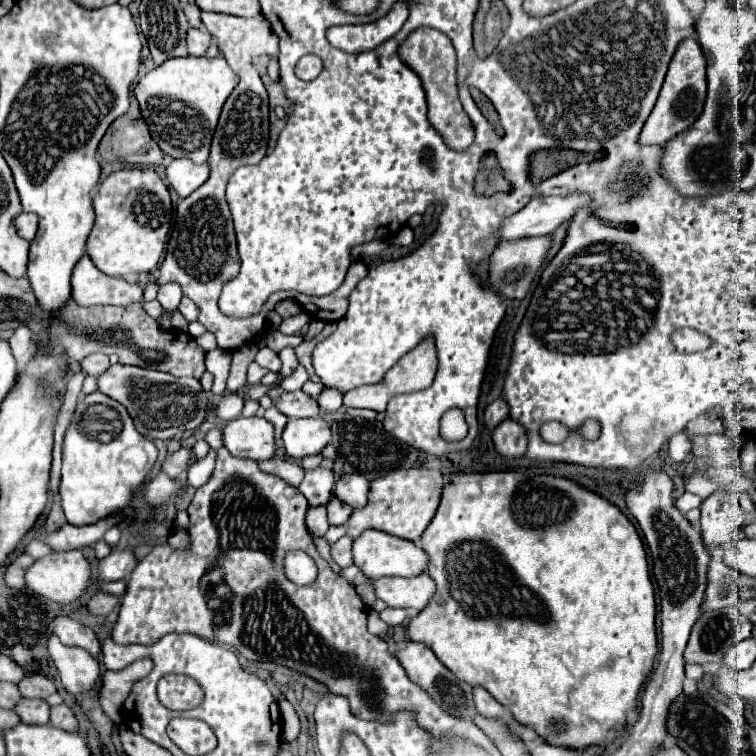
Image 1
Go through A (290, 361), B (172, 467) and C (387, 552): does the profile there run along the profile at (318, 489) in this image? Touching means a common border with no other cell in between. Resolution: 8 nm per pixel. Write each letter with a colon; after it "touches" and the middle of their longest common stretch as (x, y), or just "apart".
A: apart
B: apart
C: apart

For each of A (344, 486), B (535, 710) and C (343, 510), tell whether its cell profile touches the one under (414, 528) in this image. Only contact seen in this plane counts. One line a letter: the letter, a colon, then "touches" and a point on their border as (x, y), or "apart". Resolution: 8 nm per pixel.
A: touches (367, 497)
B: touches (434, 514)
C: touches (349, 517)

